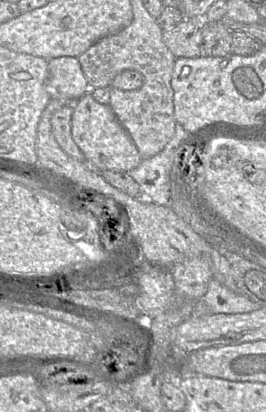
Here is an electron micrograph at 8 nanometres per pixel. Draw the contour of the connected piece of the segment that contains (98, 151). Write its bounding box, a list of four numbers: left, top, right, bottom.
[71,90,142,172]

